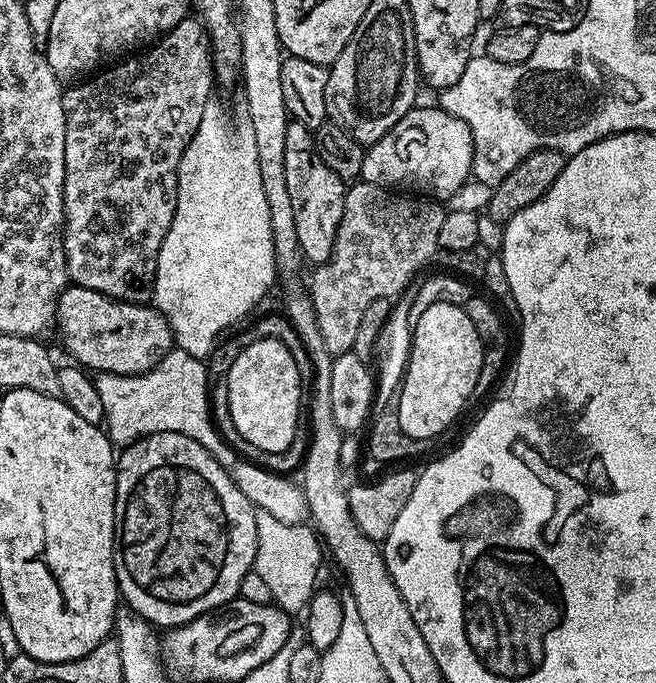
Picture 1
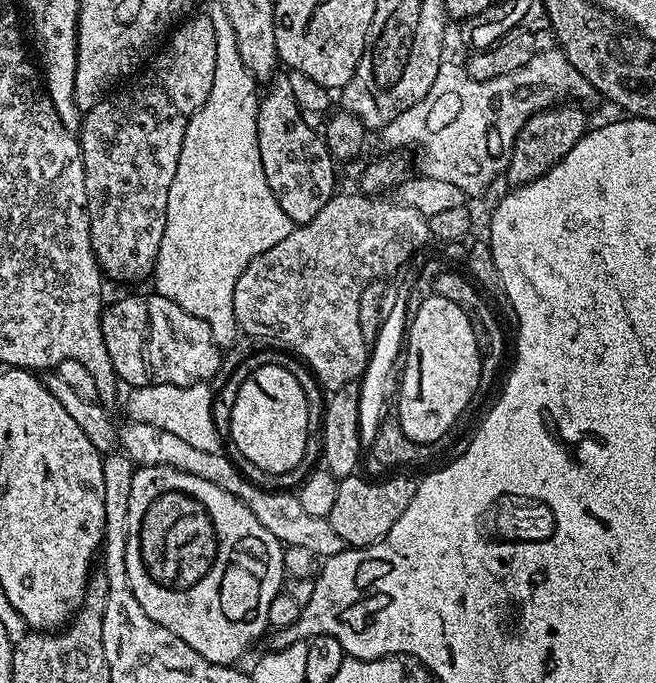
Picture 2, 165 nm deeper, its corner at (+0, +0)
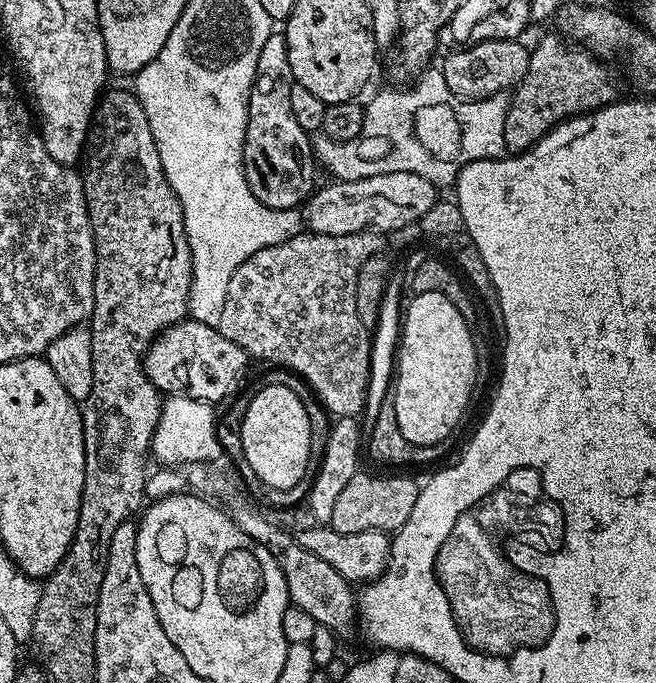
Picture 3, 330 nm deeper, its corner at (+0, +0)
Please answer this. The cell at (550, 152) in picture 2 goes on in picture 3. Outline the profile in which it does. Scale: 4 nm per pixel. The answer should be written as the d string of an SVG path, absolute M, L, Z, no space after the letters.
M548 36L536 49L531 49L526 74L508 101L504 147L509 153L519 154L534 147L550 129L571 116L580 116L584 112L593 112L616 103L616 84L604 69L607 67L591 52L564 44Z

